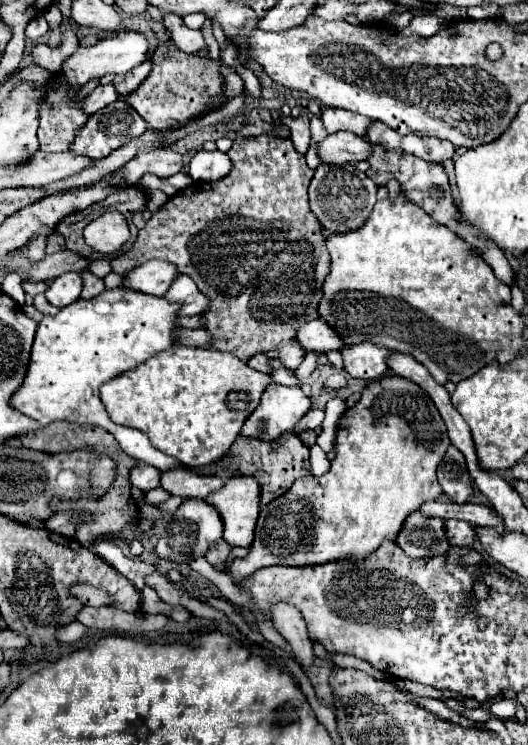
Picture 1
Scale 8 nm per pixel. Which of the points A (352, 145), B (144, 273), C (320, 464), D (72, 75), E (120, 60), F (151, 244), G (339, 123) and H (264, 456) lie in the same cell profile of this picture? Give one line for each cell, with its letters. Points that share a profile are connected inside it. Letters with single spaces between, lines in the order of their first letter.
A
B
C
D E
F
G
H

